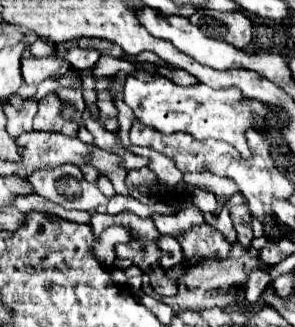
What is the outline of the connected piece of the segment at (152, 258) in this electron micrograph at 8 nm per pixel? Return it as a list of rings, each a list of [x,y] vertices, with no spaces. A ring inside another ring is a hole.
[[[123,211],[117,215],[109,215],[109,213],[97,213],[91,217],[91,229],[93,235],[101,235],[101,231],[105,231],[105,227],[111,225],[121,225],[131,229],[133,239],[121,247],[117,247],[117,257],[121,259],[131,259],[135,263],[145,263],[145,271],[153,273],[153,265],[159,263],[161,259],[161,249],[157,247],[157,241],[161,237],[161,233],[157,231],[155,223],[151,217],[141,219],[139,215],[131,213],[131,211]]]

